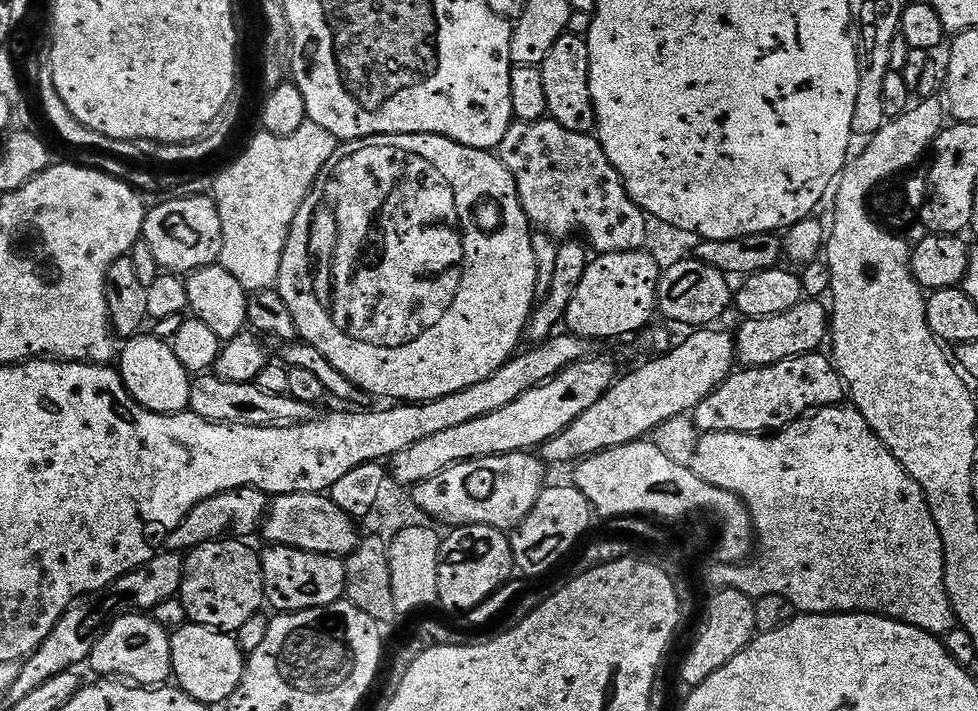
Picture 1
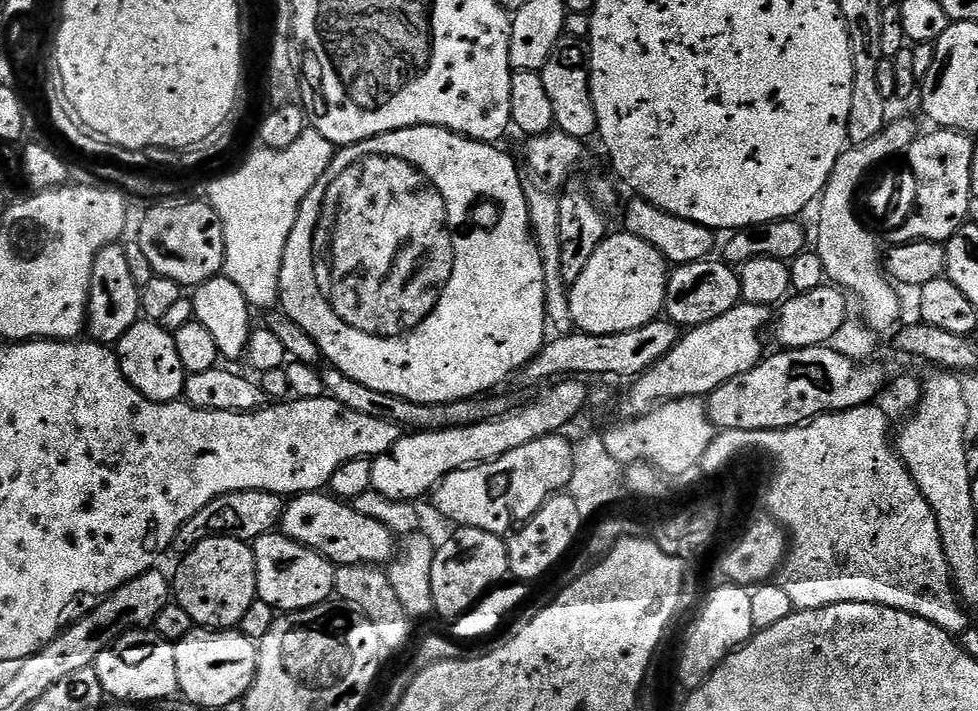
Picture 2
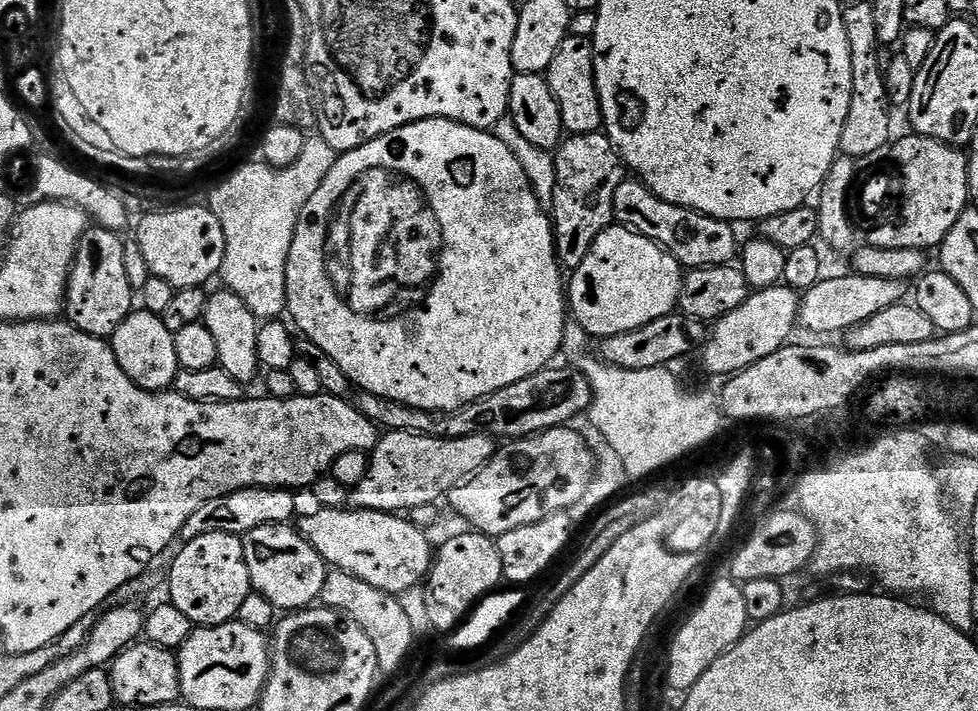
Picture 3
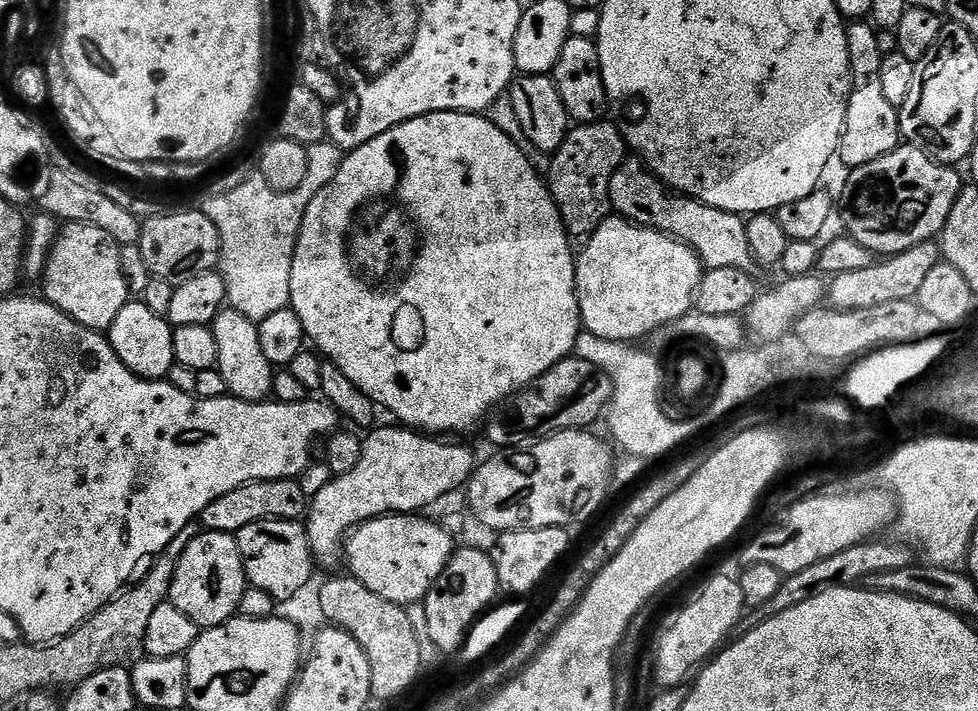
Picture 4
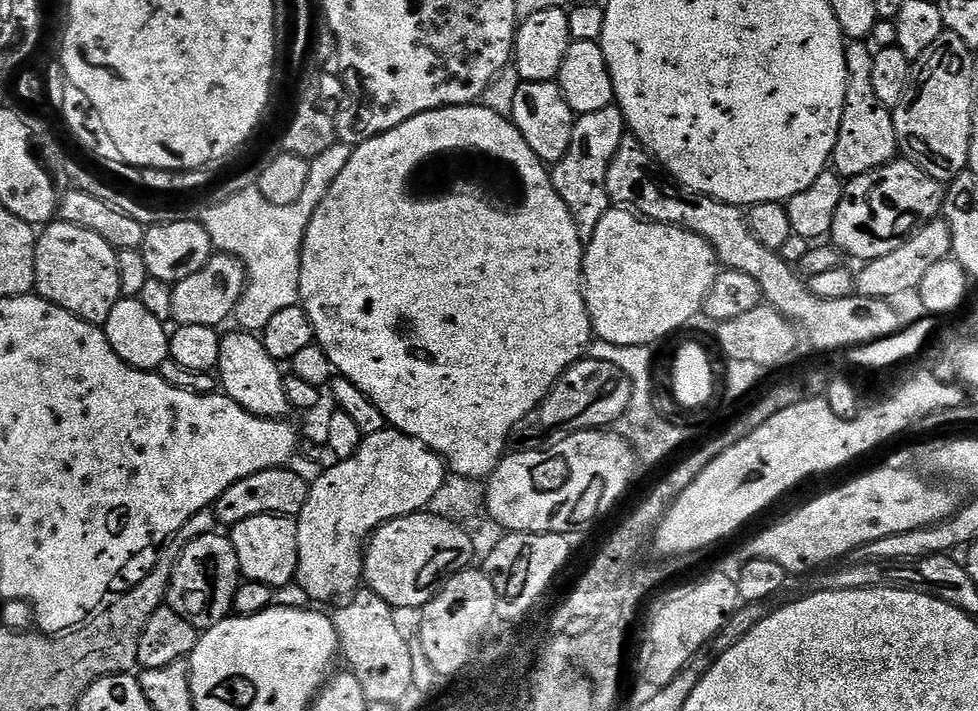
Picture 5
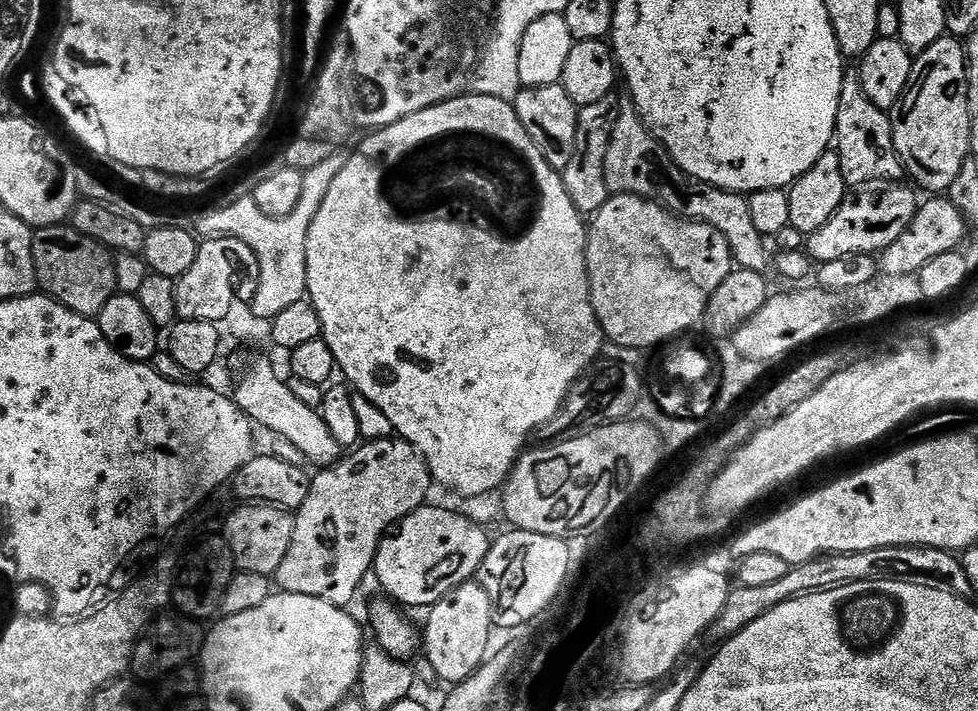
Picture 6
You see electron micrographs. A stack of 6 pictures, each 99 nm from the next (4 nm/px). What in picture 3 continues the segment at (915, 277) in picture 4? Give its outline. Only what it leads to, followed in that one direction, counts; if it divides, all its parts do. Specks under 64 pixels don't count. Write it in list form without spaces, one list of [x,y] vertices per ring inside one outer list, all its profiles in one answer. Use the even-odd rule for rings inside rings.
[[[832,276],[821,278],[809,292],[800,298],[799,327],[809,328],[812,332],[824,336],[827,332],[847,333],[849,330],[864,324],[874,314],[882,314],[890,306],[901,303],[905,299],[903,280],[890,278],[870,278],[869,276]]]

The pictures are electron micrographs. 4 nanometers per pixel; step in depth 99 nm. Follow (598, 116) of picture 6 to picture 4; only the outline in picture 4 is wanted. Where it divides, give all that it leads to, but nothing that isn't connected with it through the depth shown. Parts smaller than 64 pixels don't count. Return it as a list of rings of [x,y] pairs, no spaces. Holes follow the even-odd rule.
[[[602,119],[597,124],[576,124],[569,127],[568,137],[562,142],[560,149],[551,153],[546,183],[558,206],[573,249],[586,247],[598,226],[609,219],[610,178],[614,178],[614,170],[618,170],[625,159],[626,145],[620,129],[607,119]]]

